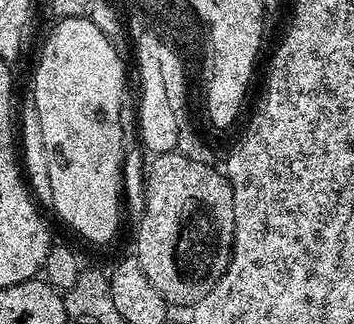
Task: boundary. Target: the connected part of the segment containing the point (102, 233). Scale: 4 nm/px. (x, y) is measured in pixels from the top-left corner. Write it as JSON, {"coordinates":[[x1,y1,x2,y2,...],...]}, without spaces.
{"coordinates":[[65,17,60,19,55,29,47,36,43,44,43,53,39,56,39,65,35,68,35,85,33,91,35,101,39,103,39,125,41,140,47,149,47,169,49,170,49,186,53,186,51,204,55,212,76,232,95,244,103,244,115,236,119,228,119,187,123,184,123,87,127,84,127,76,123,73,123,60,120,49,111,44,108,37,102,33,93,22,81,17]]}

